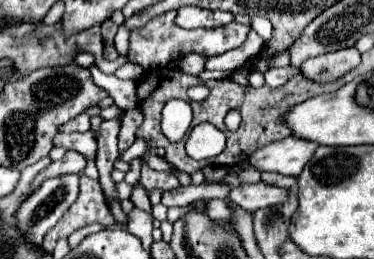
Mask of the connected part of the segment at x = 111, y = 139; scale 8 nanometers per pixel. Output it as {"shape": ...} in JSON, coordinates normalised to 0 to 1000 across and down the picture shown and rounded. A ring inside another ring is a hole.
{"shape":[[[278,463],[257,541],[262,541],[262,610],[257,610],[257,641],[267,664],[267,710],[294,772],[299,795],[299,826],[310,842],[316,865],[337,865],[337,826],[321,811],[321,780],[310,772],[310,734],[305,734],[305,703],[294,687],[299,664],[299,633],[305,618],[321,602],[316,587],[316,517],[321,517],[321,463]]]}

